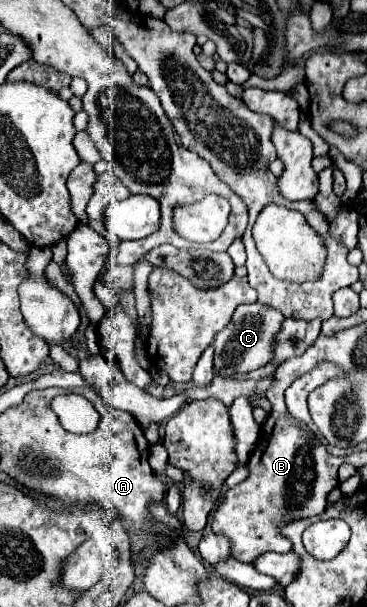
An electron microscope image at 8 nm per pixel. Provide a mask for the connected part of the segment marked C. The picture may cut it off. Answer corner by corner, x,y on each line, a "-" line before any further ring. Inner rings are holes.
261,302
237,306
229,326
225,326
225,330
221,330
213,340
213,346
215,346
213,366
219,370
219,376
225,380
231,380
233,374
247,374
271,362
273,338
277,336
277,330
281,330
283,320
285,316
279,310
265,306

